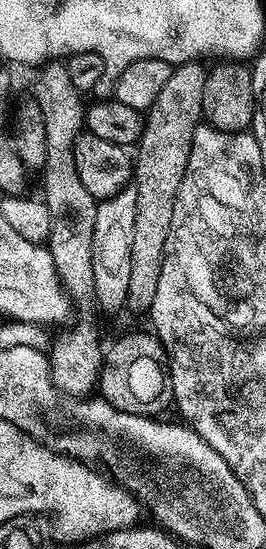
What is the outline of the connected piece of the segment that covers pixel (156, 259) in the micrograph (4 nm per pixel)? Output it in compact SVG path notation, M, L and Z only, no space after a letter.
M190 60L188 64L176 64L169 74L169 82L157 94L157 102L147 109L143 121L143 133L137 145L137 153L133 156L133 187L137 190L137 219L133 225L133 263L129 277L129 294L126 307L136 308L146 313L157 294L157 281L163 265L165 242L169 238L169 226L173 226L173 205L177 202L177 190L181 190L181 178L185 178L185 166L189 166L189 150L193 150L193 134L203 114L203 95L205 94L205 78L209 68L199 60Z

